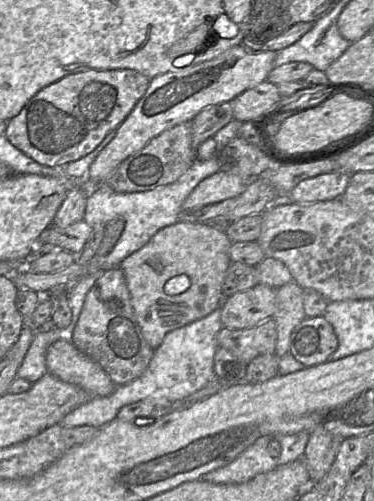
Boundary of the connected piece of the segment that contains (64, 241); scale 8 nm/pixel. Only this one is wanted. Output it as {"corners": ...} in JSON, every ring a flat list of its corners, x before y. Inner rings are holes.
{"corners":[[84,219,67,227,59,227,54,224,48,226,38,237,39,244,51,244,78,255,85,246,92,228]]}

